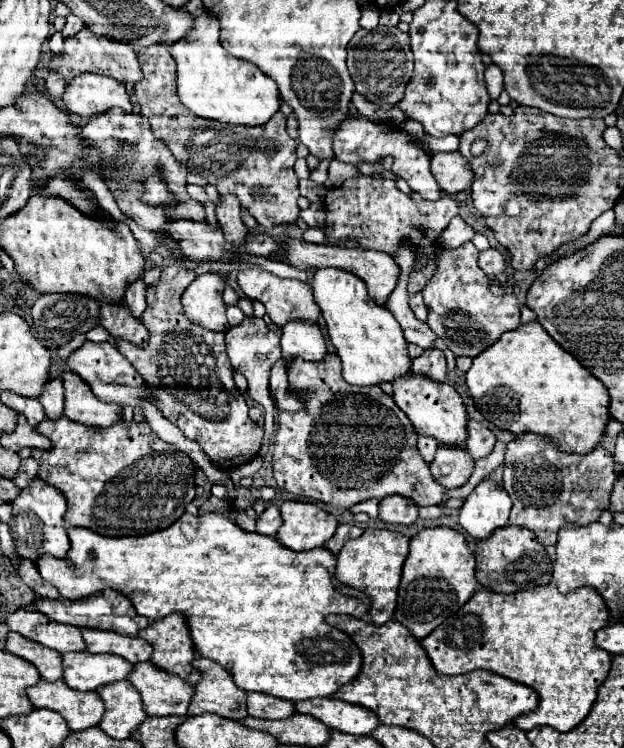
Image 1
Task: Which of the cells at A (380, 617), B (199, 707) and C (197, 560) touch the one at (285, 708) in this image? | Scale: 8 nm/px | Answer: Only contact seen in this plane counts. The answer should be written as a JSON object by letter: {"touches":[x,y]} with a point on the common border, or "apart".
{"A":"apart","B":{"touches":[246,704]},"C":{"touches":[272,695]}}

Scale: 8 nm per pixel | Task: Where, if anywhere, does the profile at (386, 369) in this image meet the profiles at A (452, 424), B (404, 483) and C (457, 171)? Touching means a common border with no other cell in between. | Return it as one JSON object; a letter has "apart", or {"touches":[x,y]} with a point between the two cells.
{"A":{"touches":[400,375]},"B":{"touches":[346,380]},"C":"apart"}

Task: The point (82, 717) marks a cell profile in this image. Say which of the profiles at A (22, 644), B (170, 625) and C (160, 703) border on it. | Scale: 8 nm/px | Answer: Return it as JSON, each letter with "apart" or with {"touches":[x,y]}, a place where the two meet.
{"A":{"touches":[51,681]},"B":"apart","C":"apart"}

